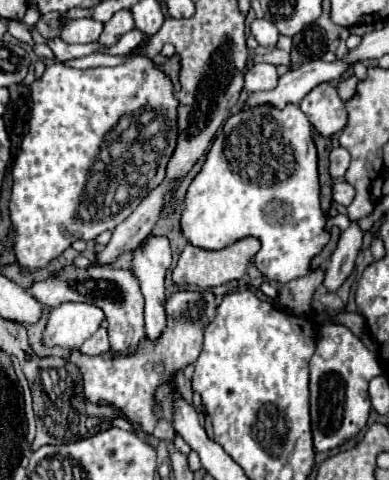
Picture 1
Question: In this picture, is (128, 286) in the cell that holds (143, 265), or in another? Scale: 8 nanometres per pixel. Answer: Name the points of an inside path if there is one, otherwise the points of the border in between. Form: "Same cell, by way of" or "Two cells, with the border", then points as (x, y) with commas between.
Two cells, with the border (131, 269), (134, 272), (136, 279), (140, 282), (140, 287), (145, 299), (144, 319), (146, 338)

